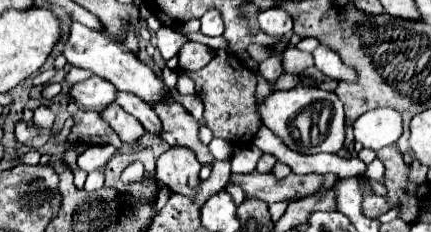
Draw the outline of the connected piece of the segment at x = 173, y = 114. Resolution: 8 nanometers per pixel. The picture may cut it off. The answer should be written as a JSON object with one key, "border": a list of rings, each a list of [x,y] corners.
{"border":[[[175,100],[165,104],[157,104],[157,116],[163,122],[163,136],[169,146],[183,146],[191,148],[201,164],[213,164],[213,156],[209,146],[199,140],[199,122]]]}

